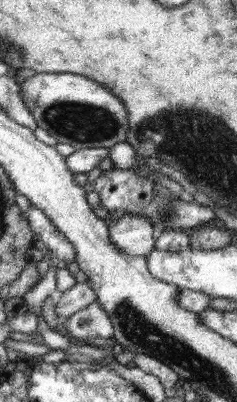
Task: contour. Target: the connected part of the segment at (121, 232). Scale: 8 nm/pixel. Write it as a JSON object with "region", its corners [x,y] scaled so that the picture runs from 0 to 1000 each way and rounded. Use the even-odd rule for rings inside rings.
{"region":[[[536,532],[464,555],[464,600],[532,634],[616,639],[658,617],[641,555],[574,532]]]}

